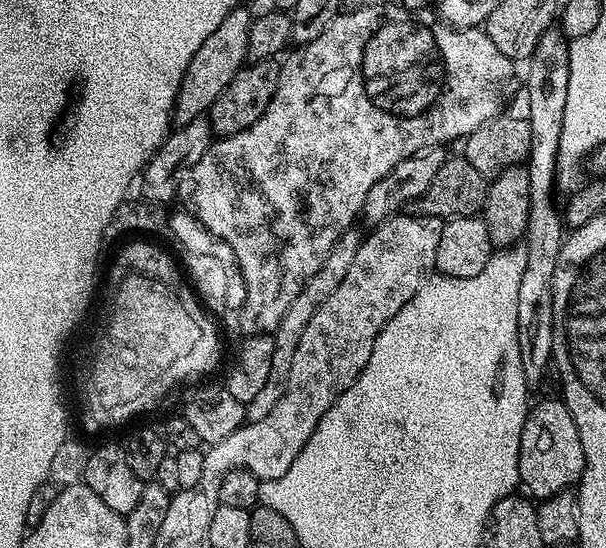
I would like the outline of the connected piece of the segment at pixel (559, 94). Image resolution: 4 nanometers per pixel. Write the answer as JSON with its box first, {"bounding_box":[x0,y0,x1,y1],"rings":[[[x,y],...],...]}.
{"bounding_box":[519,27,569,387],"rings":[[[550,27],[539,39],[533,52],[537,61],[537,73],[529,77],[529,113],[531,147],[527,158],[529,171],[529,222],[525,228],[523,244],[527,251],[527,267],[523,267],[523,279],[519,279],[519,359],[523,359],[525,384],[536,387],[545,377],[545,368],[550,368],[553,359],[553,280],[555,263],[563,240],[563,217],[559,205],[553,202],[553,189],[557,185],[557,156],[559,155],[559,131],[563,127],[563,107],[567,105],[567,75],[569,74],[569,41],[560,28]]]}

